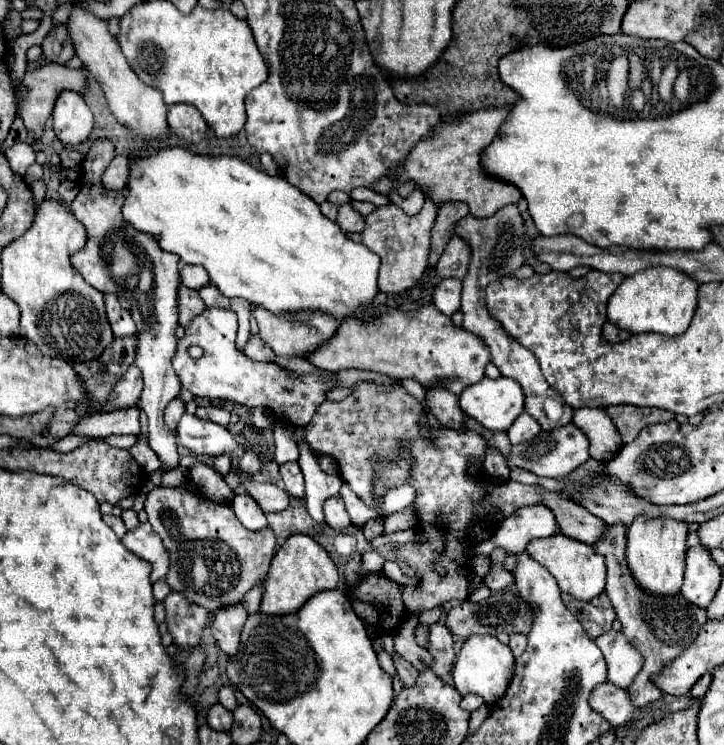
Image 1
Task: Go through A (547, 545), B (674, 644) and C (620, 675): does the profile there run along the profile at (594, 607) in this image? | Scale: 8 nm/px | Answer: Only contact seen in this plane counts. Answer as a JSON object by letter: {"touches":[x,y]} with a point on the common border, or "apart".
{"A":{"touches":[581,599]},"B":{"touches":[611,603]},"C":{"touches":[602,633]}}

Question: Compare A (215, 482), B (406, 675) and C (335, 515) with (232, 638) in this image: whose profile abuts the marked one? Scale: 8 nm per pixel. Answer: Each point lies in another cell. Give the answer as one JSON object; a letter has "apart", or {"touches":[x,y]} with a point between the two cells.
{"A":"apart","B":"apart","C":"apart"}

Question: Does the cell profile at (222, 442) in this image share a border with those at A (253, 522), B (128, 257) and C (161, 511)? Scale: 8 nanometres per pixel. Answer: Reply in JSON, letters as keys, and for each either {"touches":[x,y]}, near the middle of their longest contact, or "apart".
{"A":"apart","B":{"touches":[177,439]},"C":"apart"}

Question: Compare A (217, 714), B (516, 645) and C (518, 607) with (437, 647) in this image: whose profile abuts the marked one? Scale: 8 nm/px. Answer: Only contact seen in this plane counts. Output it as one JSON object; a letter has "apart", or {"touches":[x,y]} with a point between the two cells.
{"A":"apart","B":"apart","C":{"touches":[447,628]}}

